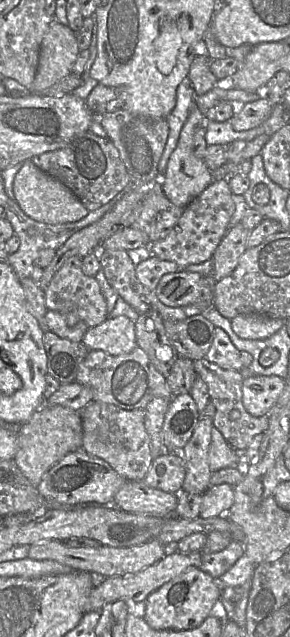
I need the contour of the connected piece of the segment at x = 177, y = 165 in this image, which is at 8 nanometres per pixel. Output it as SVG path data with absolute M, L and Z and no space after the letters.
M195 106L180 132L176 148L171 154L166 170L161 176L161 187L166 197L176 206L185 208L193 199L203 192L213 181L213 172L208 169L203 159L194 154L194 135L205 125L204 113Z

